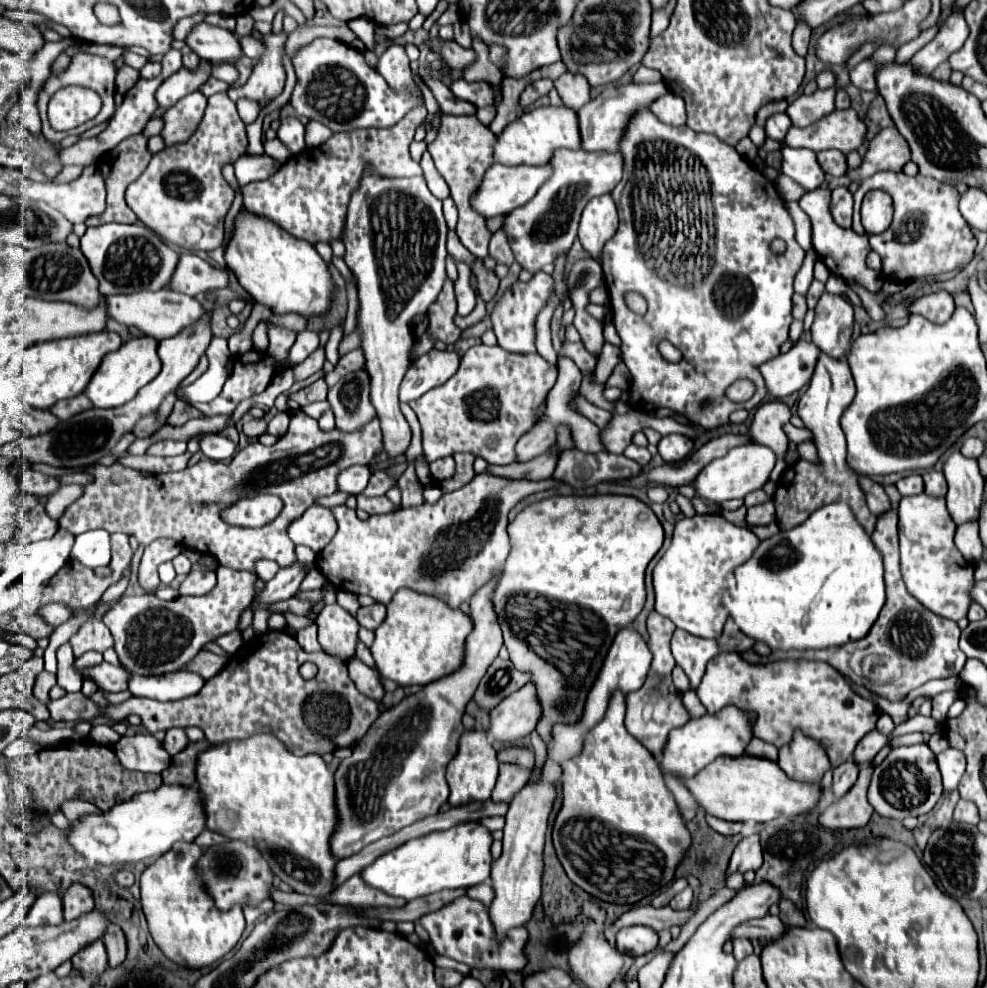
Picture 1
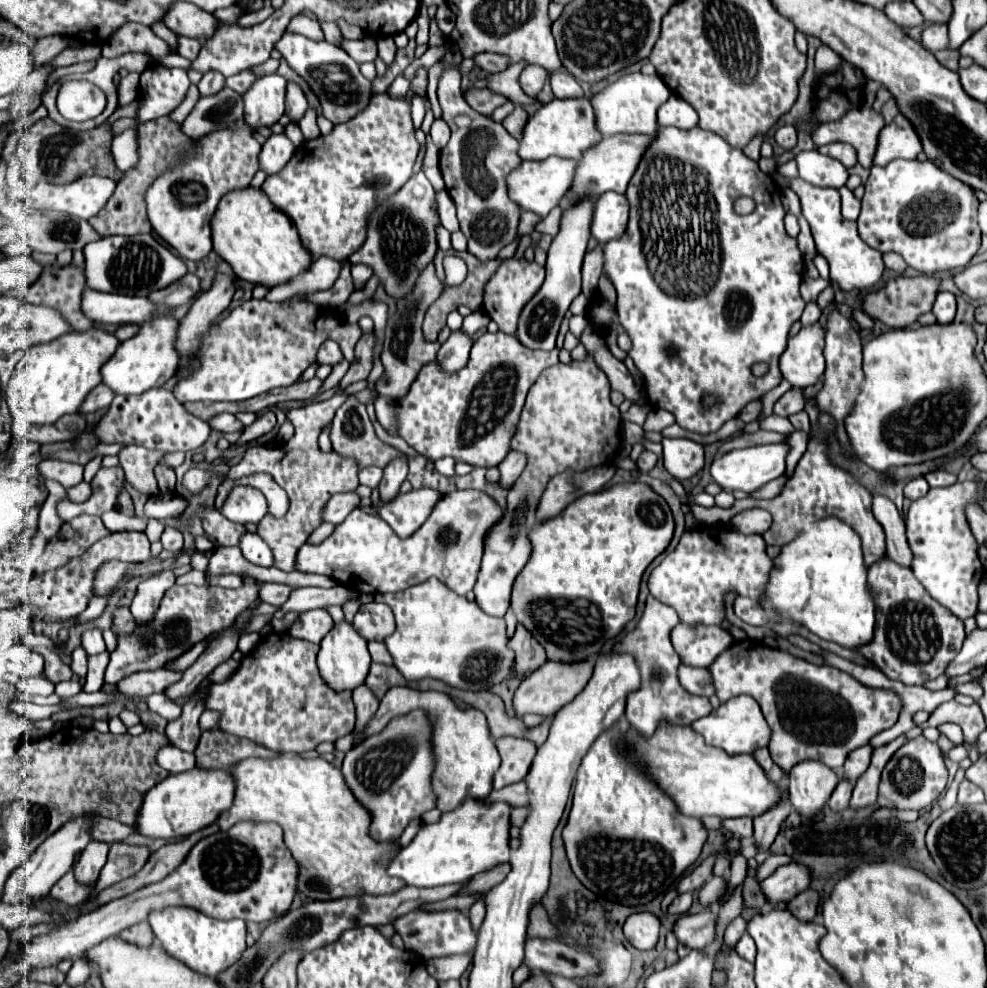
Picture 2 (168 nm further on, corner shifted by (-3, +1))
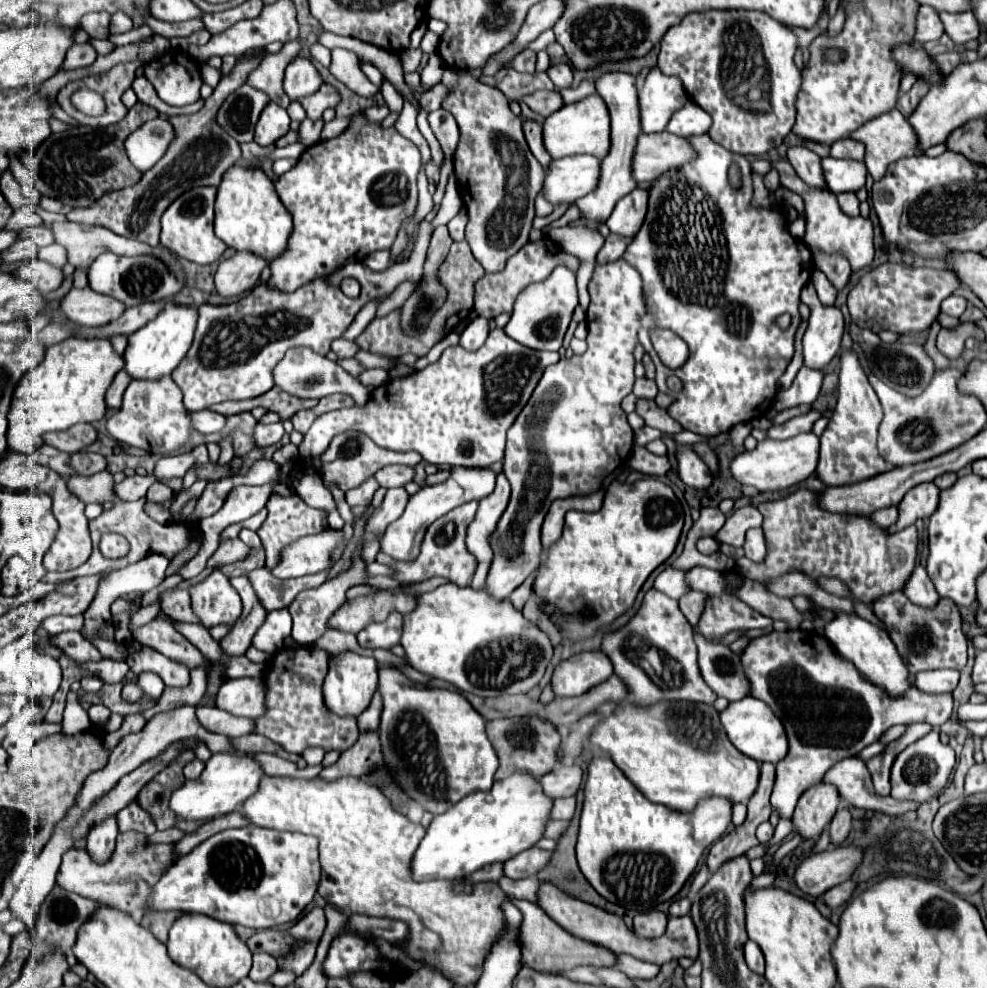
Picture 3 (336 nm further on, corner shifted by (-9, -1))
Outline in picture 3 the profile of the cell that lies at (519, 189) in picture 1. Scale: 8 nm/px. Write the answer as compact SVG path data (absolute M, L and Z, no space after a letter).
M591 154L565 156L561 160L553 160L545 176L545 196L553 202L573 204L577 198L589 194L597 188L601 174L599 158Z

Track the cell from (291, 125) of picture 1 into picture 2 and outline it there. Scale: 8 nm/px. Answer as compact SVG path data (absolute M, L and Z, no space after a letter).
M287 84L287 96L285 96L285 114L293 124L297 124L303 114L307 112L307 100L303 96L303 90L297 84Z

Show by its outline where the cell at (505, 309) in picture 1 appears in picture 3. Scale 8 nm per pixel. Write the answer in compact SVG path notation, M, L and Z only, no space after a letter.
M541 236L541 240L527 242L515 256L509 258L507 268L503 272L485 274L481 280L477 280L477 284L475 284L475 308L473 310L477 312L477 316L485 316L485 318L495 318L501 312L511 312L513 302L521 290L525 290L533 282L541 282L541 280L549 278L549 274L561 264L567 266L569 270L577 272L581 260L573 254L567 254L549 236Z

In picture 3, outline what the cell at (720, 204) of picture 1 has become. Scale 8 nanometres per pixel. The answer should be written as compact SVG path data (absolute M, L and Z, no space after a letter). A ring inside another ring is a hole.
M703 134L703 136L691 136L689 140L693 142L693 148L697 150L697 160L695 162L689 162L681 170L669 170L663 180L653 180L653 184L651 184L651 196L649 196L649 212L645 216L645 222L643 222L639 234L627 246L623 258L631 266L635 266L641 272L641 276L643 276L643 294L645 294L645 302L647 302L647 312L649 314L645 314L645 318L641 322L639 342L643 344L643 348L649 352L649 356L653 358L653 362L657 366L657 378L655 378L655 382L657 382L659 392L665 392L665 394L671 394L673 396L673 402L667 408L667 412L685 430L691 430L691 432L701 434L701 436L717 436L717 434L729 432L739 422L751 422L751 420L767 414L769 408L773 406L773 400L775 400L775 394L777 394L777 380L785 372L789 360L793 358L793 336L795 336L795 330L797 330L797 326L801 322L801 316L799 316L799 294L801 294L801 288L811 278L813 264L811 264L811 252L809 252L809 248L803 242L799 244L799 240L793 240L793 236L785 230L785 216L781 214L779 208L765 210L765 208L751 206L753 186L751 186L751 168L749 168L747 158L745 156L731 154L729 150L725 150L723 146L719 146L717 142L713 142L711 138L707 138L707 134ZM731 164L737 164L739 166L739 174L741 174L741 186L739 188L731 188L729 186L729 166ZM781 314L789 314L791 316L791 324L785 330L779 328L779 324L777 324L777 318ZM651 328L667 328L667 330L673 330L679 338L683 338L687 342L687 346L689 346L689 358L687 358L687 362L681 368L671 370L671 368L667 368L659 360L659 356L653 350L651 340L649 340L649 330ZM671 374L675 374L675 376L679 376L683 380L683 390L681 392L669 392L665 380Z

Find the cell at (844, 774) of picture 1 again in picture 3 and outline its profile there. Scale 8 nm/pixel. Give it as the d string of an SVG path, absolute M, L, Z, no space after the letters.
M839 808L831 822L831 844L841 846L851 832L851 814L847 808Z

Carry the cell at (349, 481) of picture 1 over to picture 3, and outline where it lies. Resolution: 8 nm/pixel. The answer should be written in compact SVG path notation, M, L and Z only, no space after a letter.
M393 464L393 466L385 466L383 470L379 470L375 474L375 478L385 488L405 486L407 482L411 482L415 478L415 468L413 466L403 466L403 464Z

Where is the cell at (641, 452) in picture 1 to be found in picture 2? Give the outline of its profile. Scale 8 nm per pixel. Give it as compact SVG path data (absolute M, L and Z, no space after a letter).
M643 450L639 460L637 460L637 466L639 466L641 472L649 472L655 466L655 462L657 462L657 456L653 452L649 452L649 450Z

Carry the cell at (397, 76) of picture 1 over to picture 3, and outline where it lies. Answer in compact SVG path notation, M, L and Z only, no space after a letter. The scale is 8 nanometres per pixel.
M357 116L353 124L337 138L323 140L307 148L299 162L279 176L275 188L283 206L293 216L293 232L289 236L285 252L277 256L271 268L271 280L279 290L297 290L305 282L317 276L333 274L349 262L363 262L371 252L391 248L401 224L413 214L417 206L417 174L421 170L419 148L401 136L395 128L381 128L379 124L367 124L363 116Z

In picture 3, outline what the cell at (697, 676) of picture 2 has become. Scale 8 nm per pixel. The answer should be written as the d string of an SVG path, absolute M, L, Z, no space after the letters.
M693 628L693 638L699 650L699 668L707 686L729 702L749 696L751 684L743 674L741 660L731 648L709 642L705 636Z

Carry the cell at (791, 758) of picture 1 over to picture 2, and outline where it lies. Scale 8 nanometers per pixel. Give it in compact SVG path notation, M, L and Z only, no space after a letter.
M797 762L787 774L789 798L801 816L815 816L831 796L839 776L821 762Z

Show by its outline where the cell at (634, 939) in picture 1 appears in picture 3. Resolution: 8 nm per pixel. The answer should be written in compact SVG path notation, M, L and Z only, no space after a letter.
M647 912L647 914L637 914L633 920L633 930L641 938L657 938L665 932L667 928L667 914L663 912Z

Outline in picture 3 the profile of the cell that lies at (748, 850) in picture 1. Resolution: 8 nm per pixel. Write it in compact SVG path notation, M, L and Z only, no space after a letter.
M785 630L785 632L769 632L749 642L749 646L741 654L741 664L745 670L745 676L749 676L751 682L751 696L763 700L783 722L789 738L789 754L785 760L781 760L775 768L775 786L771 794L771 806L779 810L781 818L791 818L795 804L799 796L815 782L823 778L823 774L837 764L843 758L855 756L865 746L879 740L879 736L895 726L895 724L909 724L909 722L929 722L933 726L941 726L951 718L951 694L925 694L917 688L911 688L905 696L897 700L889 700L889 696L865 682L857 668L841 658L833 644L817 634L815 630Z

